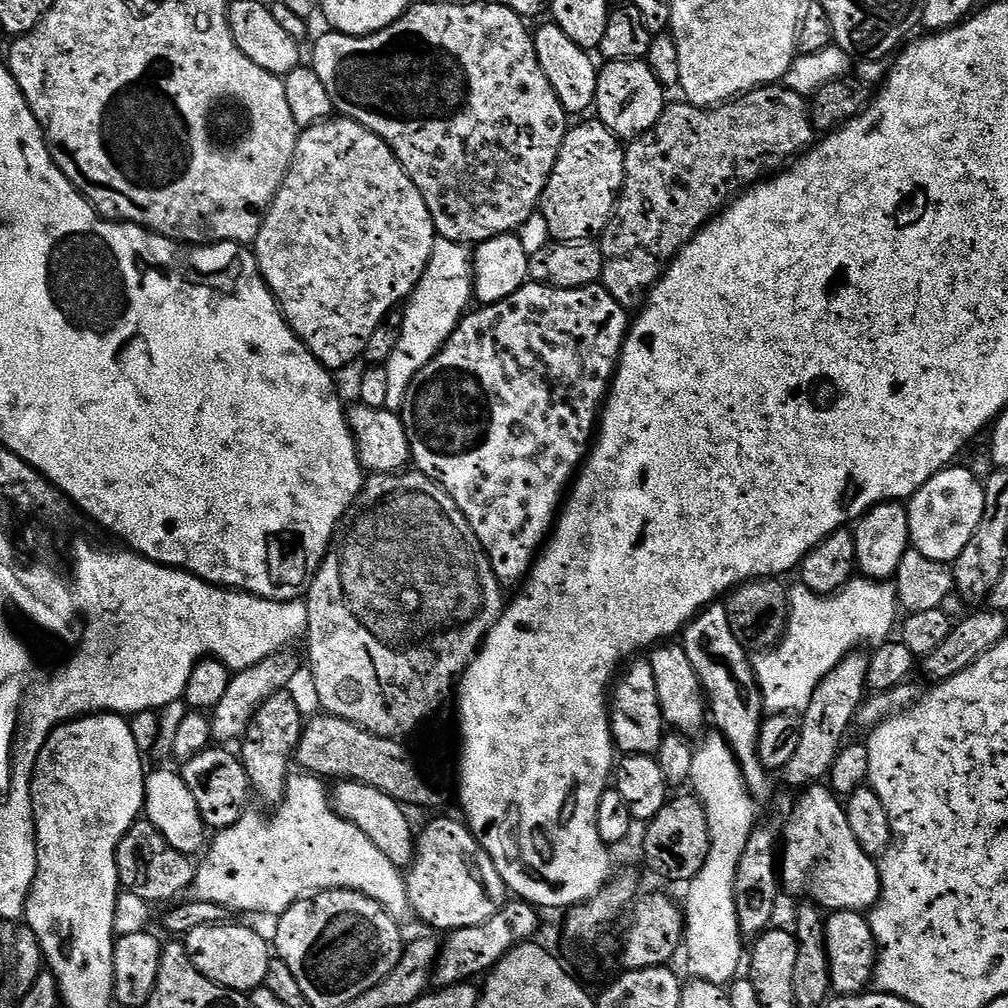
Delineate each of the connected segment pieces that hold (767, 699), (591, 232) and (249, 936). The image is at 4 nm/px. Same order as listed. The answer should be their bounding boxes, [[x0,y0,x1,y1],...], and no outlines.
[[752,578,898,714],[538,118,624,241],[184,924,272,993]]

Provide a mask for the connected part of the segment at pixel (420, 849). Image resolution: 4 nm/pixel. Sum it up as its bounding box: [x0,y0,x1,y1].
[405,818,506,932]

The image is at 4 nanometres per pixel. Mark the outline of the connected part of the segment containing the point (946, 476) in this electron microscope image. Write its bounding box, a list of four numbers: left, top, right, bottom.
[907,466,986,565]

